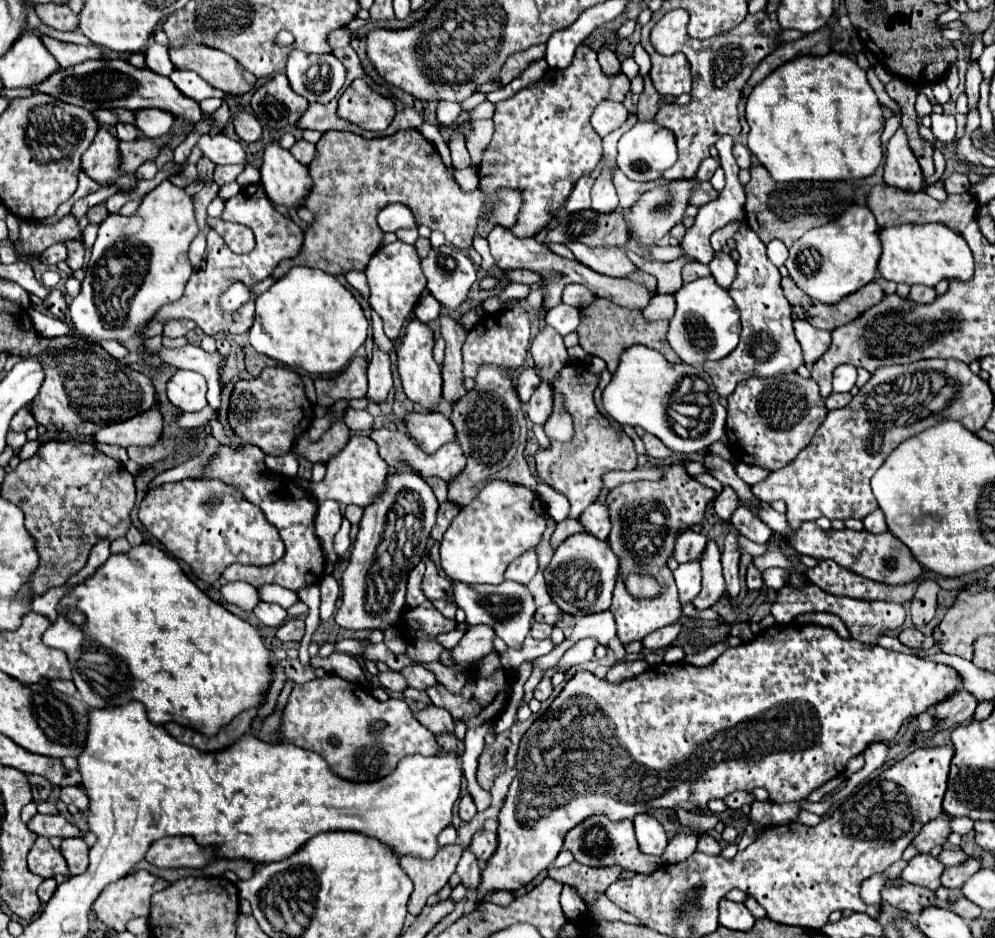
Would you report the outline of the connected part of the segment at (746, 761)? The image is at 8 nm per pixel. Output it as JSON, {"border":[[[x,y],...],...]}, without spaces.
{"border":[[[801,623],[775,625],[771,629],[765,629],[753,641],[725,649],[723,655],[707,667],[695,667],[689,663],[677,663],[677,665],[661,663],[649,667],[645,673],[637,675],[635,679],[629,679],[619,685],[613,685],[605,679],[597,679],[589,671],[579,671],[571,681],[567,681],[567,685],[563,687],[559,697],[551,703],[551,707],[533,723],[533,727],[529,727],[525,739],[521,739],[521,747],[517,753],[517,775],[509,787],[509,793],[499,813],[497,849],[493,857],[487,861],[487,867],[481,871],[481,883],[477,887],[477,903],[483,901],[493,891],[517,891],[527,883],[531,883],[543,869],[549,869],[563,847],[563,839],[567,831],[579,825],[589,815],[601,813],[613,821],[621,821],[621,819],[633,821],[635,815],[647,813],[649,809],[655,807],[687,809],[687,811],[699,807],[705,809],[709,799],[723,799],[733,791],[751,791],[755,787],[767,789],[771,803],[803,801],[809,797],[811,791],[815,791],[829,779],[841,775],[851,757],[861,755],[875,741],[881,743],[891,741],[903,723],[919,717],[929,707],[943,703],[961,689],[963,689],[963,677],[949,665],[923,661],[917,655],[903,655],[897,651],[883,649],[879,645],[865,645],[855,639],[843,639],[831,627],[801,625]]]}

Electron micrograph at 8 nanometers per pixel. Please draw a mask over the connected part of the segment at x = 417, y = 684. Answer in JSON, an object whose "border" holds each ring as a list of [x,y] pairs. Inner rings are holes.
{"border":[[[421,665],[407,667],[407,669],[405,669],[405,671],[401,671],[401,673],[405,673],[405,679],[407,679],[409,687],[413,687],[413,689],[425,691],[425,689],[429,689],[429,687],[437,685],[435,675],[433,675],[431,671],[427,671],[425,667],[421,667]]]}

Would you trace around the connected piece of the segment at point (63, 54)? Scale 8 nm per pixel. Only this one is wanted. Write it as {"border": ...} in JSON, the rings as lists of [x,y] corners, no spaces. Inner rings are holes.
{"border":[[[43,37],[43,45],[49,49],[49,53],[57,59],[61,67],[71,67],[75,63],[83,63],[85,59],[105,59],[103,49],[95,45],[73,45],[51,37]]]}

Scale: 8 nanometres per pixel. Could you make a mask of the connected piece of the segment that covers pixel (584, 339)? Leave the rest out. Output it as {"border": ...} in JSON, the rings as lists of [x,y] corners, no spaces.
{"border":[[[597,299],[593,301],[589,307],[581,309],[581,325],[577,327],[577,335],[579,335],[579,345],[589,353],[589,355],[597,355],[607,363],[607,369],[611,373],[617,371],[619,365],[619,357],[625,349],[629,349],[631,345],[645,345],[651,347],[655,351],[659,351],[667,361],[671,363],[679,363],[681,359],[677,357],[677,353],[669,347],[665,333],[667,333],[669,321],[655,321],[649,323],[643,319],[641,311],[629,311],[623,307],[617,307],[615,303],[609,303],[607,299]]]}

